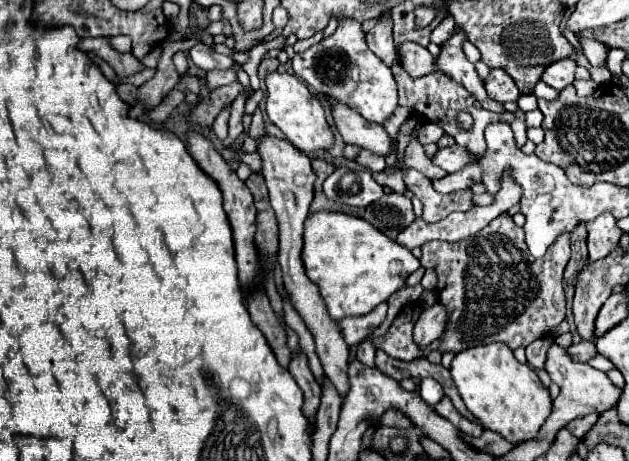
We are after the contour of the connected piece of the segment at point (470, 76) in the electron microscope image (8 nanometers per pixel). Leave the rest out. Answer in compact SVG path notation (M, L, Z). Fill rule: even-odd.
M458 27L456 33L446 41L442 43L442 51L440 51L440 57L438 57L438 69L450 77L452 81L460 83L464 89L468 89L476 101L480 101L480 105L488 111L496 111L496 113L502 113L504 107L490 99L486 89L484 89L484 83L480 81L480 77L476 75L476 69L474 69L474 63L468 61L468 57L464 55L462 51L462 45L466 41L466 35L464 35L464 29Z

